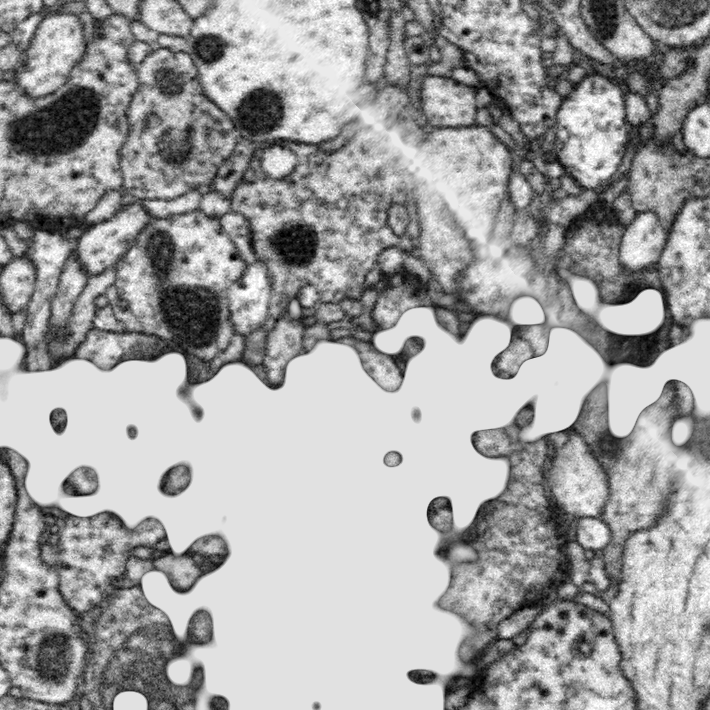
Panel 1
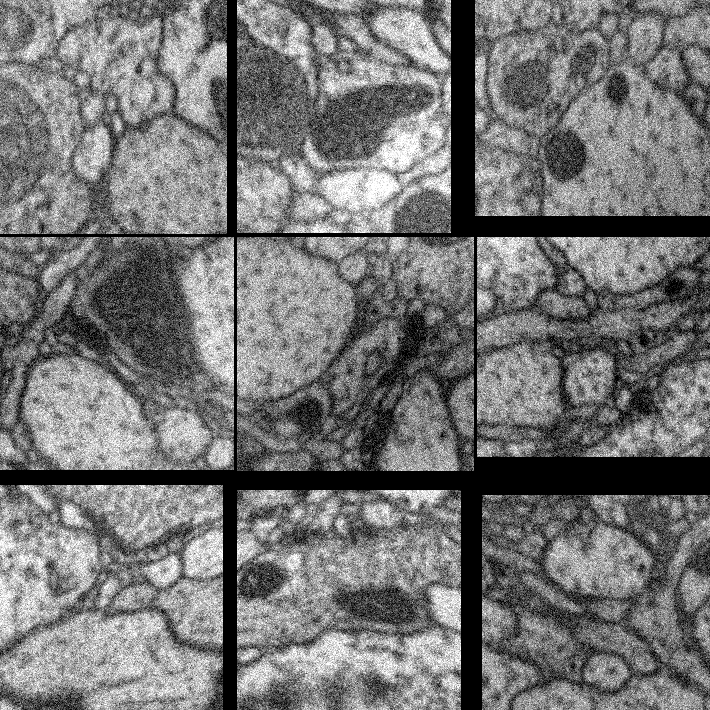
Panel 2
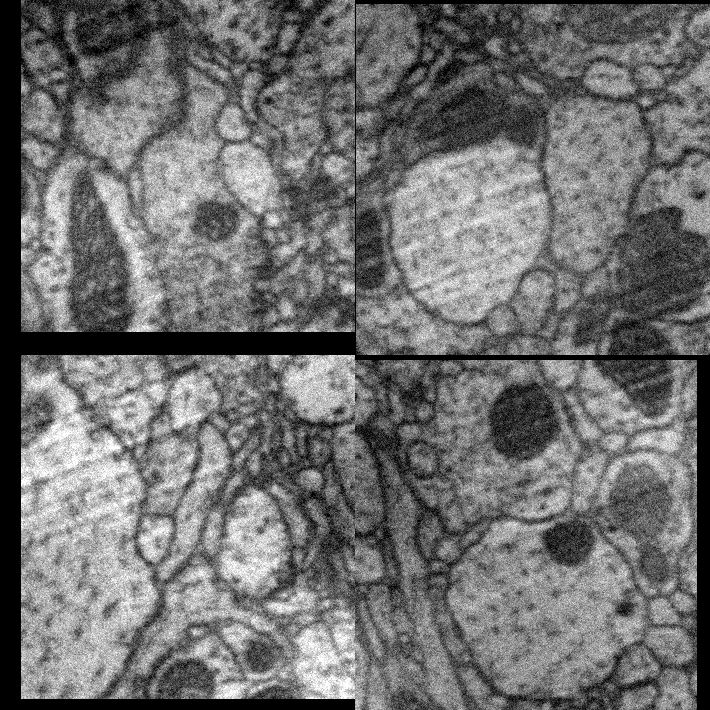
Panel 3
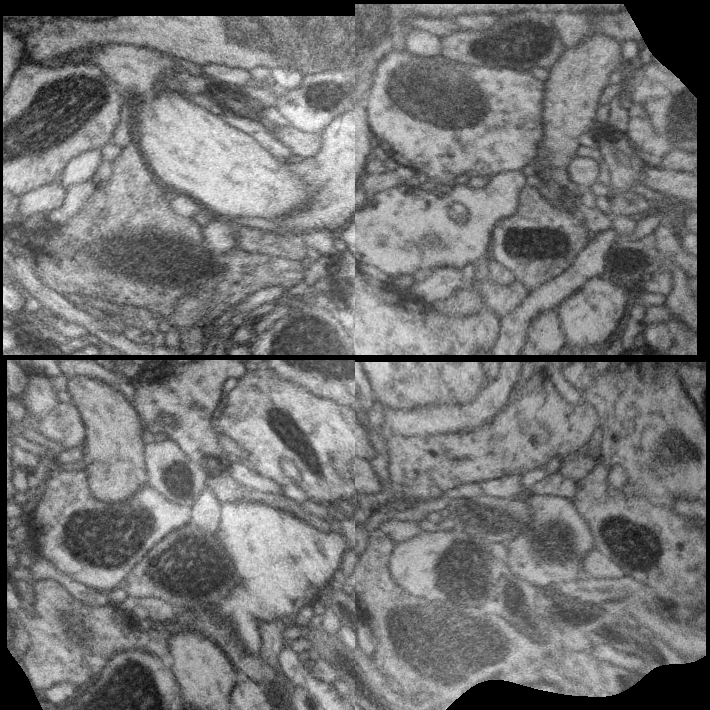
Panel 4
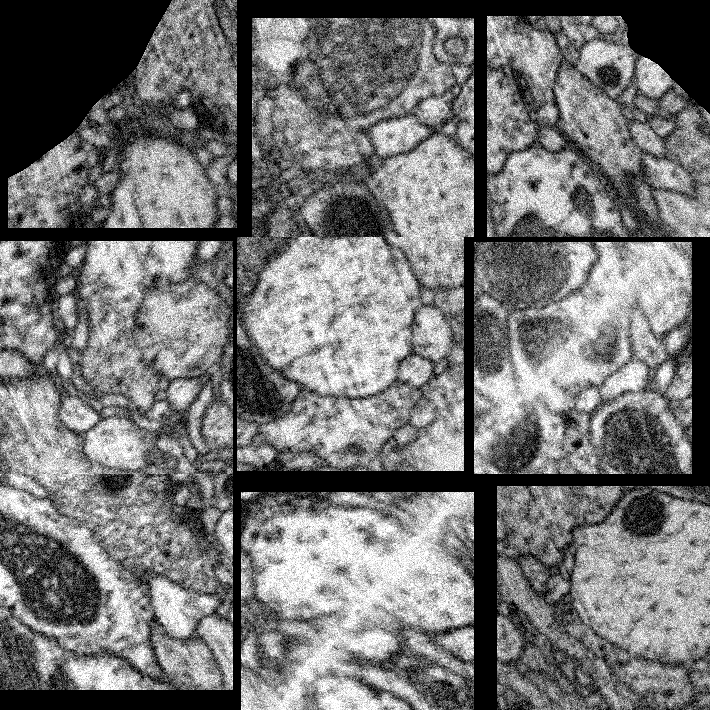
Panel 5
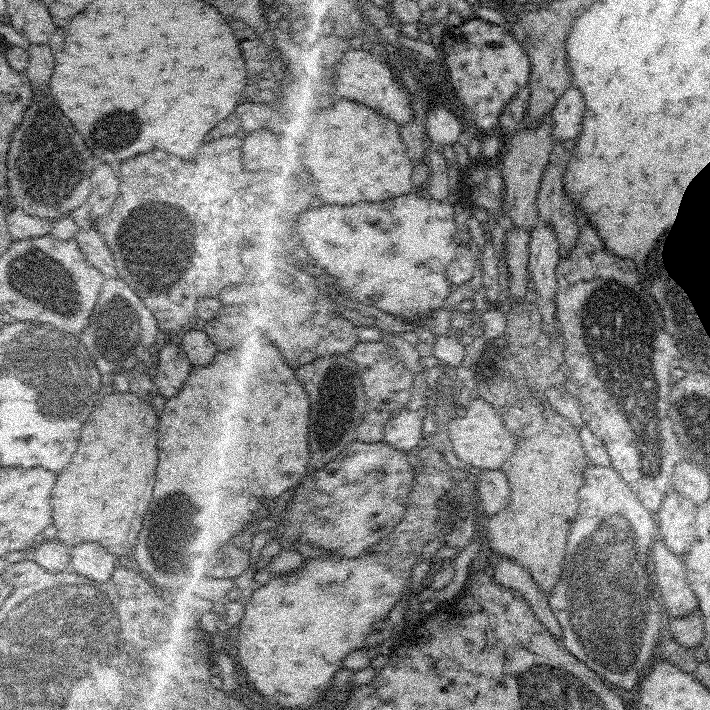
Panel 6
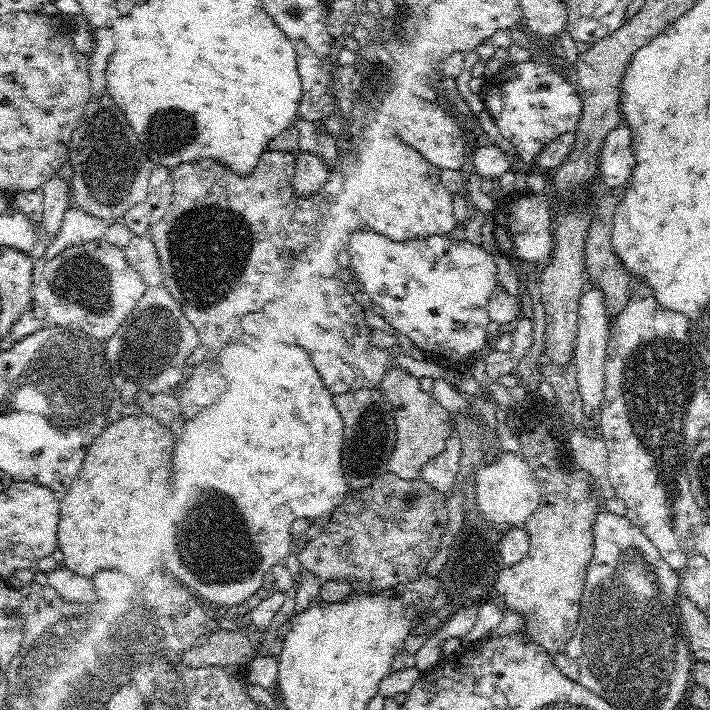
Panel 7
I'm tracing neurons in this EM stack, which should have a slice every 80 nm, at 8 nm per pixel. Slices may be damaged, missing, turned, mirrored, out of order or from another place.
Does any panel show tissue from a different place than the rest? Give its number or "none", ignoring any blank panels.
4

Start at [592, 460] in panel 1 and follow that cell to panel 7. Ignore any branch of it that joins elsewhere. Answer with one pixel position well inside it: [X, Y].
[507, 493]

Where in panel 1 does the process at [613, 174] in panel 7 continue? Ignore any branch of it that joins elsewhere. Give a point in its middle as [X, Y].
[703, 132]

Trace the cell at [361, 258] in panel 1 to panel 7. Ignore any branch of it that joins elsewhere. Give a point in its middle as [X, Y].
[225, 246]

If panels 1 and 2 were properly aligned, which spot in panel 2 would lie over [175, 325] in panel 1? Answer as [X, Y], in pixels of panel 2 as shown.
[330, 119]

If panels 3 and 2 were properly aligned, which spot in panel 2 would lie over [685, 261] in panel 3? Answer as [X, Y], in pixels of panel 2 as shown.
[250, 65]

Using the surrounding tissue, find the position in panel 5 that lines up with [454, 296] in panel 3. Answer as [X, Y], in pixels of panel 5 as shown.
[357, 378]

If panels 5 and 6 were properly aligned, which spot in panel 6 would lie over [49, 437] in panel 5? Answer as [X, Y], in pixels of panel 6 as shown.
[532, 487]

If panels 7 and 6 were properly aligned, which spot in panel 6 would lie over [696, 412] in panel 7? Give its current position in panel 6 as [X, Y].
[654, 354]

